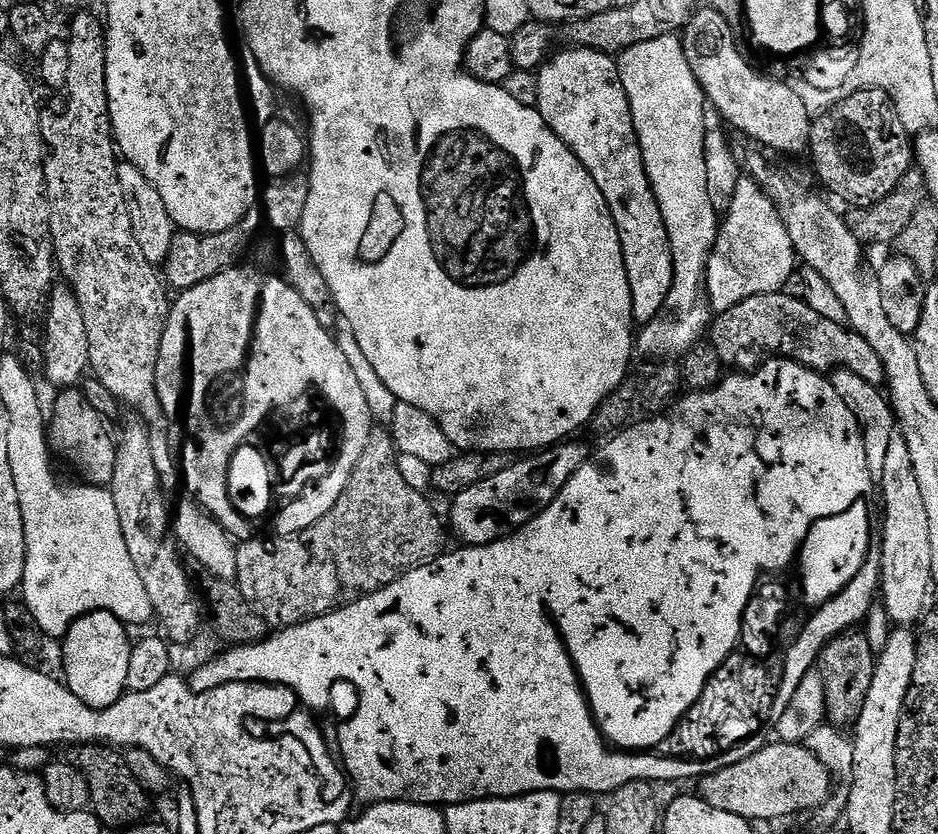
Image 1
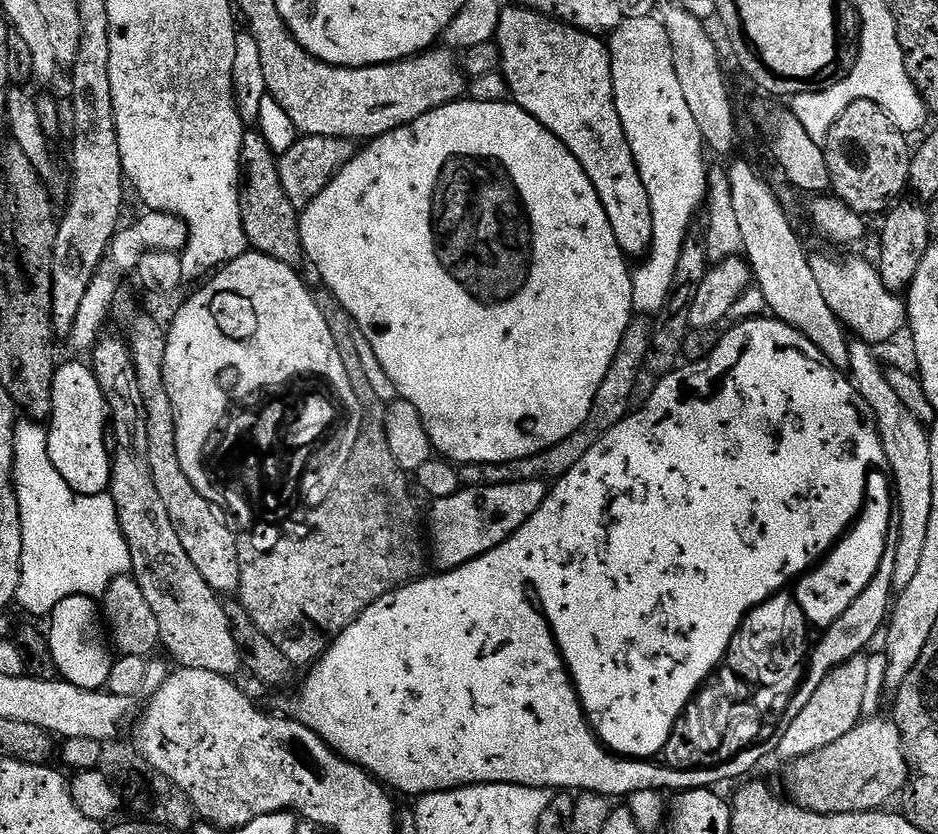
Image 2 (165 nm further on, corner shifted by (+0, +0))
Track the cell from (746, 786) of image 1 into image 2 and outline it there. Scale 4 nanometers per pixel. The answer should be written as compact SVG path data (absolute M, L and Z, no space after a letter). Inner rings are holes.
M864 718L850 730L850 734L842 734L838 742L830 742L830 746L822 746L822 750L814 750L814 754L806 754L791 761L784 772L784 788L787 799L800 808L818 814L850 814L851 812L874 812L883 809L900 791L910 784L910 769L904 753L904 743L895 719Z

